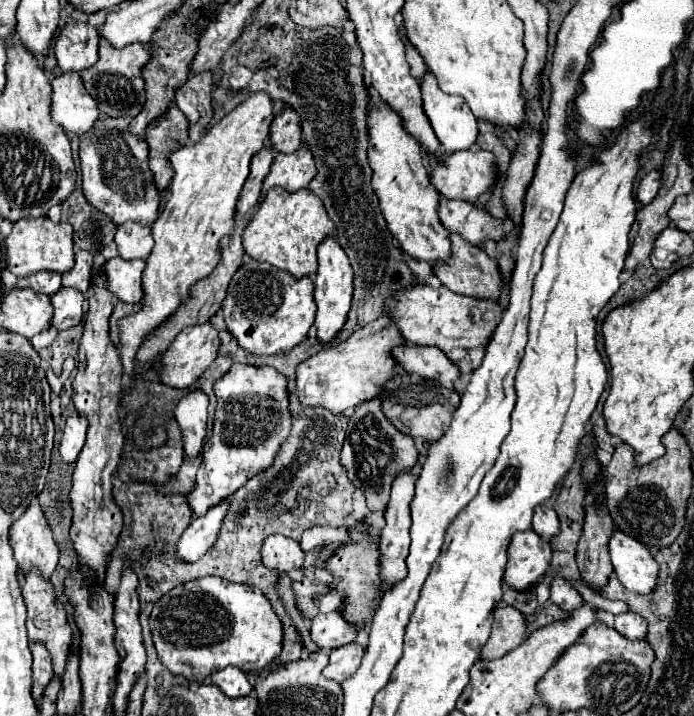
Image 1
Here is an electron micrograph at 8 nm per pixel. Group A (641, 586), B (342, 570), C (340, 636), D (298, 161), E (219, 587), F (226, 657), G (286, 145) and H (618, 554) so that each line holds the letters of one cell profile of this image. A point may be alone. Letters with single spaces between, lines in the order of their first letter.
A H
B
C
D
E F
G

